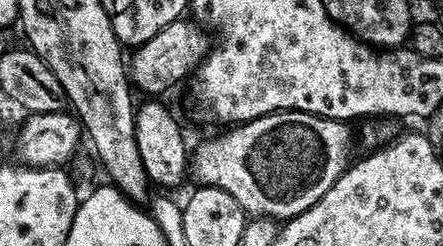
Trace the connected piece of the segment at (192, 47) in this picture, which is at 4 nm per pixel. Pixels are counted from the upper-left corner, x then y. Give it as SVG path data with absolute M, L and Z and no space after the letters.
M186 17L172 21L172 25L164 25L164 29L156 33L156 37L148 37L148 41L133 48L131 55L134 56L129 56L128 59L131 84L146 94L143 96L158 97L161 96L158 95L161 91L168 90L173 83L180 82L182 78L185 80L212 46L211 40L206 40L205 34L207 32L197 22Z

